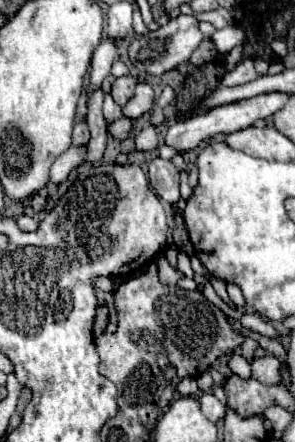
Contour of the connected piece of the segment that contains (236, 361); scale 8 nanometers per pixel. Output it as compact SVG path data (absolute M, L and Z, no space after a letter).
M234 354L234 356L228 360L228 366L230 366L230 370L232 370L236 376L240 376L240 378L244 378L244 380L250 378L250 364L248 364L240 354Z

